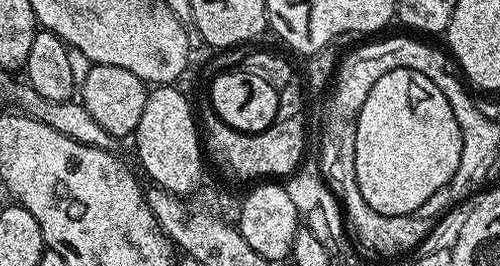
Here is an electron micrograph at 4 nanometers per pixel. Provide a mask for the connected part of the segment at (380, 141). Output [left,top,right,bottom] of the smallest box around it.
[354,69,462,217]

